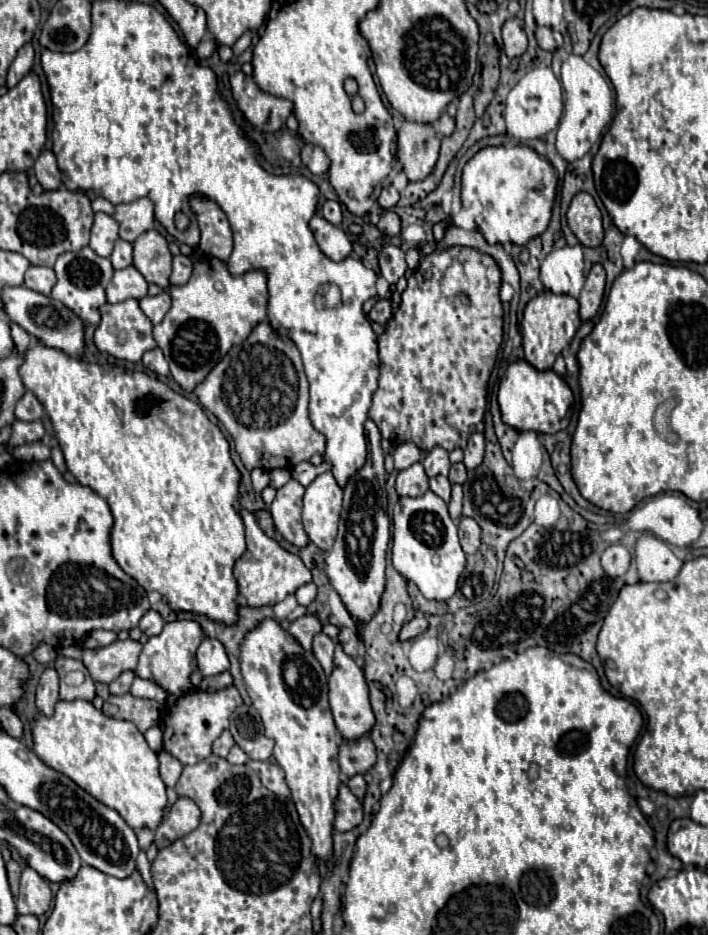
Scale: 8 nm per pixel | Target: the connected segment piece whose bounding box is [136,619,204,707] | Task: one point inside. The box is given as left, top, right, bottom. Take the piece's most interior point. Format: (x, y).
(169, 658)

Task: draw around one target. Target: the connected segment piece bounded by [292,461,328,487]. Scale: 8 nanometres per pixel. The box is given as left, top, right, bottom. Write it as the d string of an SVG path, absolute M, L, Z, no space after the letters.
M306 461L306 463L300 463L300 465L296 465L292 469L292 477L298 479L304 487L307 487L318 473L324 473L324 471L328 471L328 463L326 461L322 461L322 465L318 466L310 465Z

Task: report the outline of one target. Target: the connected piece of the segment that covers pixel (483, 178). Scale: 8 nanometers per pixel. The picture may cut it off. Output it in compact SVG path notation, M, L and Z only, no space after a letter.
M526 145L480 149L462 169L462 207L482 203L476 225L488 243L526 245L546 231L556 199L558 179L548 159Z

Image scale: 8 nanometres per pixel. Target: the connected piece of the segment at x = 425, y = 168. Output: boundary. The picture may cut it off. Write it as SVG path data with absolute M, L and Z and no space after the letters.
M402 121L398 131L398 159L410 181L426 179L440 151L440 139L436 137L432 125Z

